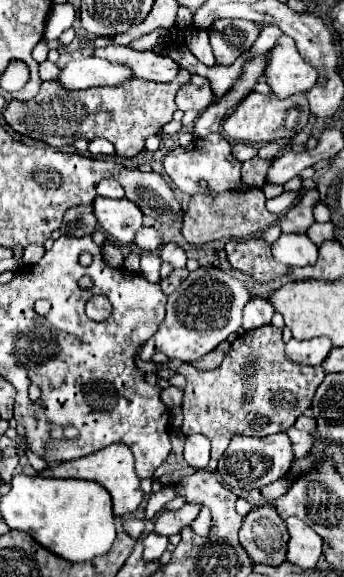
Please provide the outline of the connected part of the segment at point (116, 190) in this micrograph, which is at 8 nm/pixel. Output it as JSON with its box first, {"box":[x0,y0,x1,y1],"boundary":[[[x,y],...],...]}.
{"box":[97,180,123,198],"boundary":[[[101,180],[97,186],[97,194],[99,196],[107,196],[107,198],[123,198],[123,188],[115,182],[115,180]]]}

